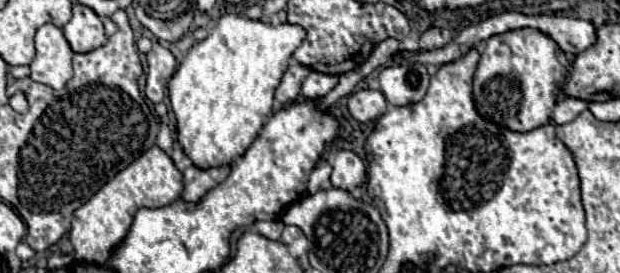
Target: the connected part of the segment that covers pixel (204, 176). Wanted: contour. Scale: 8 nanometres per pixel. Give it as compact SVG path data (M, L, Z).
M189 167L183 171L183 195L181 199L187 203L199 203L213 187L217 187L229 175L229 167L215 167L201 171L197 167Z

